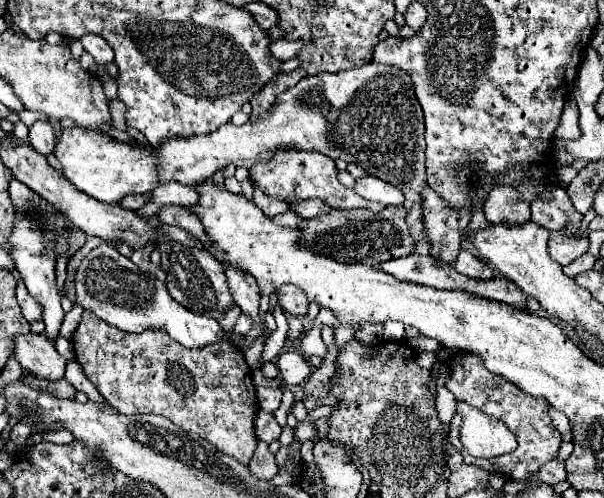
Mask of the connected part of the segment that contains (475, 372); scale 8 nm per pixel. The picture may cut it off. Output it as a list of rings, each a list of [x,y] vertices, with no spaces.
[[[458,351],[450,359],[446,359],[444,365],[448,367],[448,375],[450,375],[448,383],[446,383],[446,389],[454,395],[454,399],[464,401],[464,403],[480,409],[486,415],[496,417],[498,421],[502,421],[516,435],[516,441],[518,441],[518,447],[514,451],[506,453],[506,455],[500,455],[496,459],[476,459],[462,447],[460,437],[458,437],[460,417],[454,417],[452,423],[450,423],[448,439],[456,447],[456,451],[464,457],[464,463],[482,467],[486,471],[496,471],[496,473],[500,473],[508,479],[514,479],[514,481],[524,481],[530,473],[536,473],[542,463],[556,459],[560,443],[562,443],[562,435],[552,425],[552,419],[548,415],[548,401],[546,399],[532,399],[532,397],[524,395],[524,391],[520,391],[508,379],[492,375],[488,369],[482,369],[480,361],[472,353],[460,353]]]

